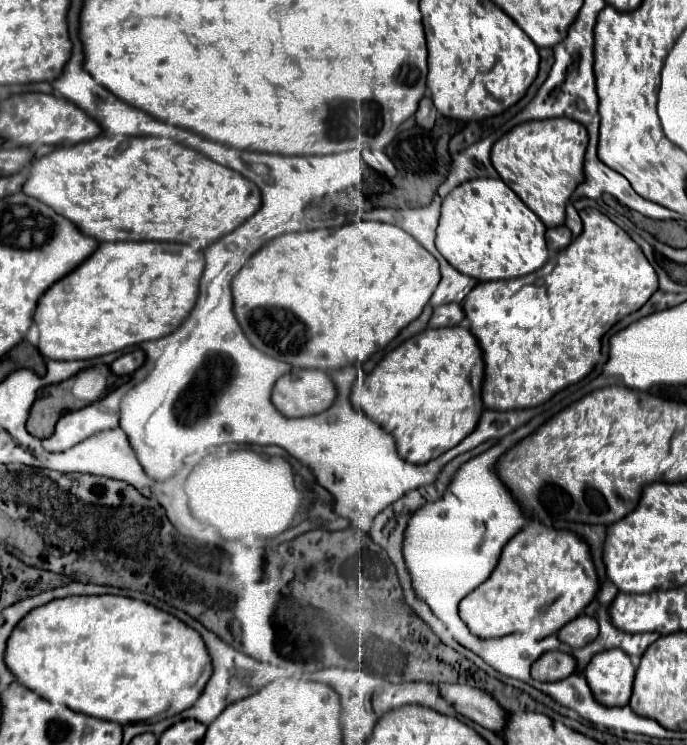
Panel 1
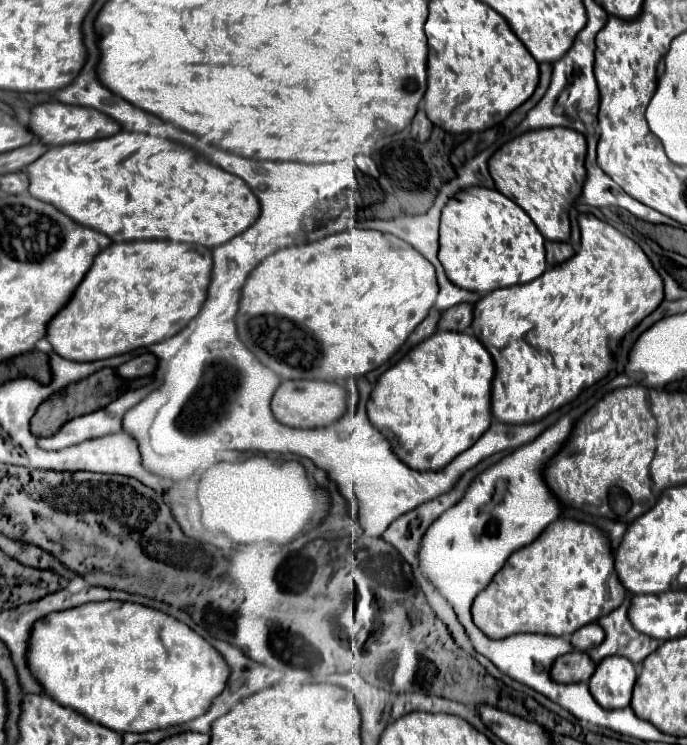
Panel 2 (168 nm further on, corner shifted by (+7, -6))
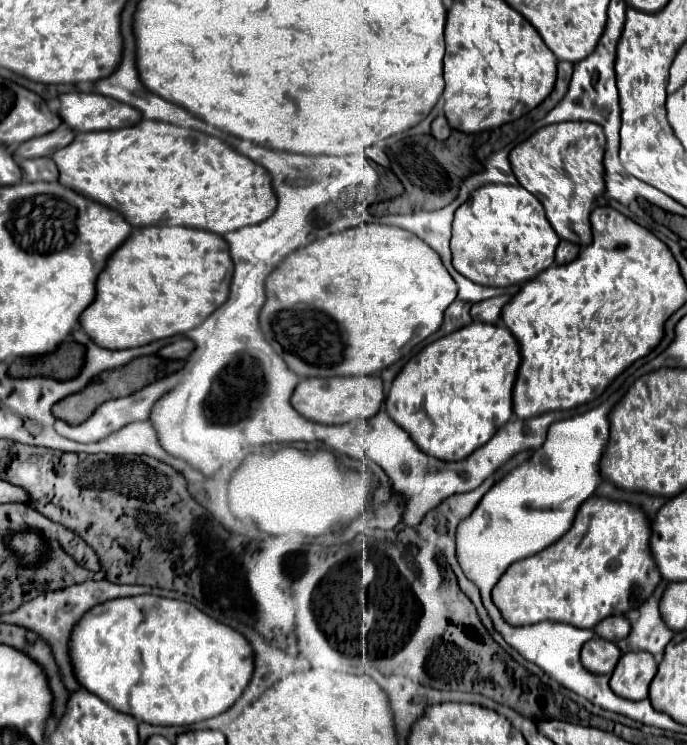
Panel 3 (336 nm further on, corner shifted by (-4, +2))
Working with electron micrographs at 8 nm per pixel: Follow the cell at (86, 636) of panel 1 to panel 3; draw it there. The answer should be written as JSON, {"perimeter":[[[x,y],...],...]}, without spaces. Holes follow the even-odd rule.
{"perimeter":[[[137,595],[137,597],[113,599],[113,601],[107,601],[99,607],[93,607],[91,611],[87,611],[87,615],[83,615],[83,619],[75,625],[75,631],[71,633],[71,659],[73,659],[75,675],[87,691],[99,695],[111,707],[117,707],[117,711],[131,713],[135,719],[151,723],[151,725],[193,725],[193,723],[211,719],[215,715],[221,715],[223,711],[227,711],[239,699],[241,691],[251,681],[251,671],[255,667],[253,649],[239,631],[235,631],[233,627],[229,627],[225,623],[215,621],[213,617],[205,615],[203,611],[199,611],[191,603],[177,601],[177,599],[165,599],[165,597],[155,597],[155,595]]]}

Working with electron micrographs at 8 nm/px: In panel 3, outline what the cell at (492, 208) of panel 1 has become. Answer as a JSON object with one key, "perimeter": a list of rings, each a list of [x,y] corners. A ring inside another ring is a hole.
{"perimeter":[[[483,185],[479,187],[477,191],[473,191],[473,195],[469,197],[467,203],[463,203],[457,211],[455,211],[455,221],[453,221],[453,237],[451,237],[451,253],[453,253],[453,267],[465,275],[467,279],[471,279],[473,283],[479,283],[479,285],[487,285],[487,287],[509,287],[509,285],[517,285],[517,283],[525,283],[533,277],[537,277],[541,271],[545,271],[549,265],[553,265],[553,259],[555,259],[555,249],[557,249],[557,243],[559,243],[559,237],[557,233],[553,231],[553,227],[549,225],[547,217],[545,217],[545,211],[543,211],[543,205],[531,195],[527,193],[521,185]]]}

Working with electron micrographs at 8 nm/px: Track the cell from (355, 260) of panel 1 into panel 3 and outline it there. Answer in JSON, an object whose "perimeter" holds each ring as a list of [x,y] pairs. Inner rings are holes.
{"perimeter":[[[369,223],[369,225],[357,225],[333,235],[327,235],[325,239],[317,239],[297,251],[293,251],[291,255],[287,255],[281,265],[267,277],[265,283],[267,289],[267,301],[261,309],[259,315],[259,323],[263,329],[263,335],[267,339],[267,343],[275,349],[275,353],[287,363],[287,367],[291,371],[295,371],[301,377],[335,377],[335,375],[373,375],[377,371],[383,371],[385,367],[393,365],[395,361],[399,361],[401,357],[405,357],[407,353],[411,353],[413,347],[417,347],[421,341],[425,341],[429,335],[433,335],[441,323],[443,323],[443,313],[445,309],[455,301],[457,297],[457,283],[453,281],[453,277],[449,275],[449,271],[443,267],[439,255],[435,251],[431,251],[431,247],[427,247],[427,243],[423,243],[417,235],[401,229],[401,227],[391,227],[391,225],[377,225],[377,223]]]}

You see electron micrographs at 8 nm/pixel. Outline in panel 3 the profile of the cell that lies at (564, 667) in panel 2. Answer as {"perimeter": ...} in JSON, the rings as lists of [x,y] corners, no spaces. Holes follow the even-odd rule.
{"perimeter":[[[593,637],[583,645],[581,663],[591,673],[613,673],[617,661],[621,659],[621,651],[615,643],[605,641],[601,637]]]}

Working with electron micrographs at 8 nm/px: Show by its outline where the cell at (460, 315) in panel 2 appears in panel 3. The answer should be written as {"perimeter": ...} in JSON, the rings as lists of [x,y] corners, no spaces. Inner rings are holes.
{"perimeter":[[[501,295],[501,297],[491,297],[483,303],[475,303],[471,307],[471,317],[473,321],[483,321],[483,323],[497,323],[501,319],[501,309],[507,305],[509,297]]]}

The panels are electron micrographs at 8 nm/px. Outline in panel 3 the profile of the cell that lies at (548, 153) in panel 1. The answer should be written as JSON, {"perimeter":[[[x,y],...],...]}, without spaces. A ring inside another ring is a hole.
{"perimeter":[[[571,121],[559,125],[547,125],[533,133],[527,141],[519,143],[511,153],[509,161],[521,187],[533,193],[545,207],[545,215],[555,233],[579,247],[591,243],[589,215],[593,203],[605,193],[605,133],[603,127],[591,121]]]}

